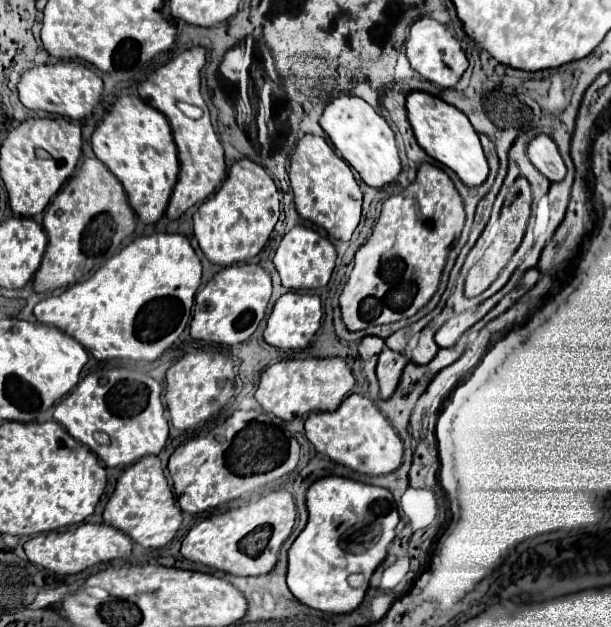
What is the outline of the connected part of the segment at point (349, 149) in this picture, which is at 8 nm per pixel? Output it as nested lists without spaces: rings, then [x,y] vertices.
[[[340,95],[330,101],[320,117],[320,127],[326,131],[340,155],[358,171],[362,181],[370,187],[382,187],[394,181],[400,173],[400,157],[394,131],[386,119],[364,99],[356,95]]]

